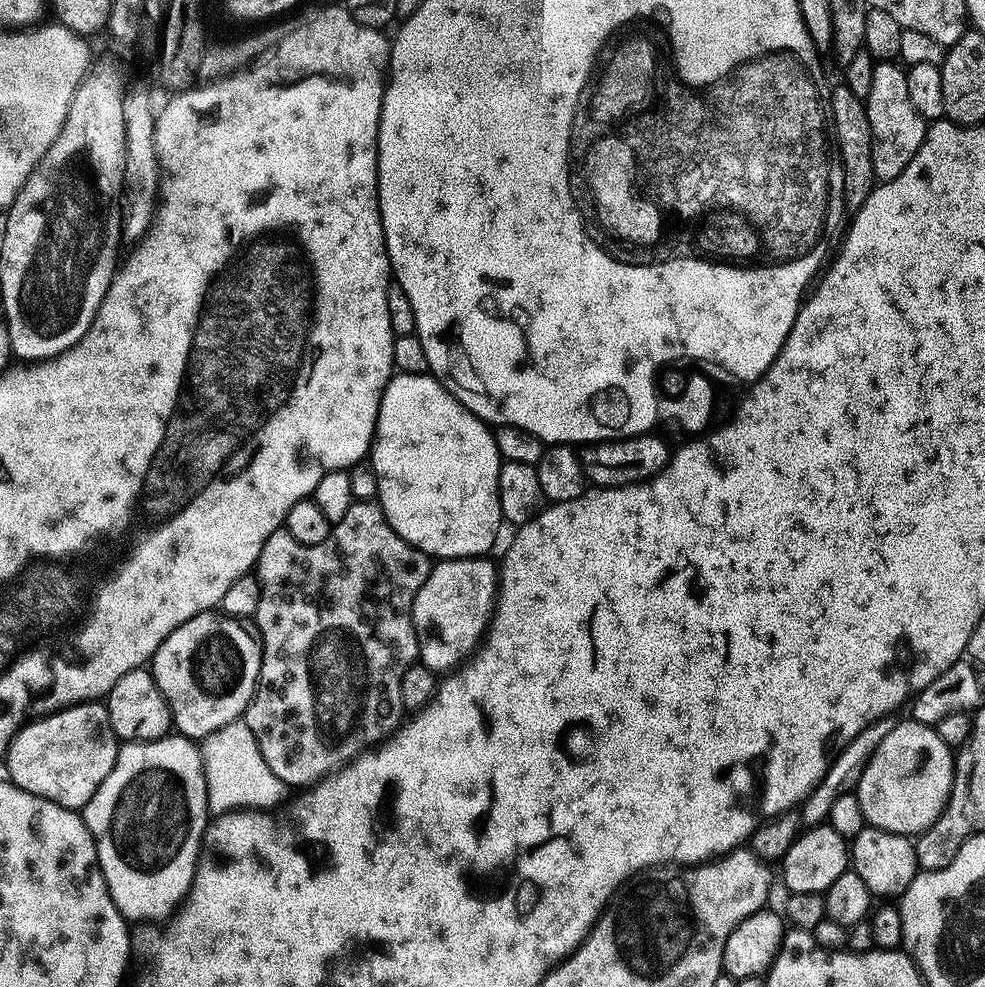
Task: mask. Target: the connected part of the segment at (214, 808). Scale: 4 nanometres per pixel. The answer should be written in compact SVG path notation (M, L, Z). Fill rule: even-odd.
M243 719L230 722L202 741L202 755L204 757L204 777L208 787L208 810L212 814L235 813L237 810L272 810L276 803L283 798L286 786L266 766L266 758L262 758L262 750L258 750L258 742L254 734L250 734L250 726L246 726Z

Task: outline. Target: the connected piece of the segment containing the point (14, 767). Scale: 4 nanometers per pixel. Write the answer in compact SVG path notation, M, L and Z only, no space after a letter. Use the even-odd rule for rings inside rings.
M100 702L73 704L33 720L36 720L33 724L25 723L8 745L7 779L17 784L22 790L46 798L63 808L83 809L84 804L90 802L90 798L95 794L96 788L102 786L106 774L110 774L110 770L114 770L118 738L108 721L107 707Z

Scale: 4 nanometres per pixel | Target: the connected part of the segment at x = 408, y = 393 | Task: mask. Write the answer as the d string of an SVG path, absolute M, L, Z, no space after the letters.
M401 372L393 375L392 379L388 381L384 391L380 394L380 409L376 419L376 435L370 449L370 463L377 478L376 495L380 509L384 511L388 525L412 548L424 552L429 558L463 560L483 557L495 546L496 535L499 534L500 523L502 523L500 503L498 502L498 474L502 461L493 429L483 420L479 420L473 412L466 410L466 406L462 406L462 402L458 398L454 398L454 394L450 394L435 376Z

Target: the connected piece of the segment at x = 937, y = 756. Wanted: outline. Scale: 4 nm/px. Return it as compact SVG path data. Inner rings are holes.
M905 718L896 723L894 730L873 751L854 795L871 827L912 838L927 830L944 813L953 771L953 749L938 738L935 727Z

